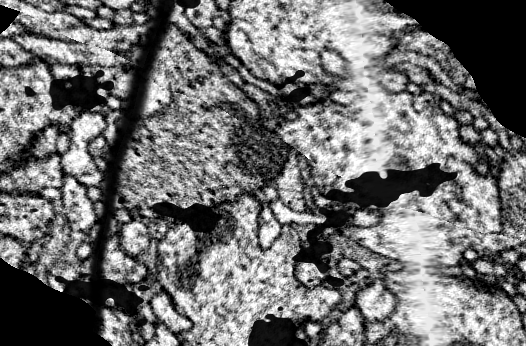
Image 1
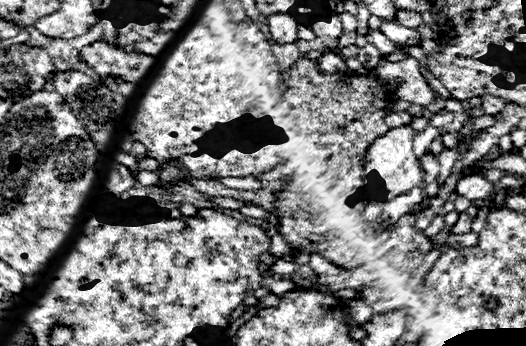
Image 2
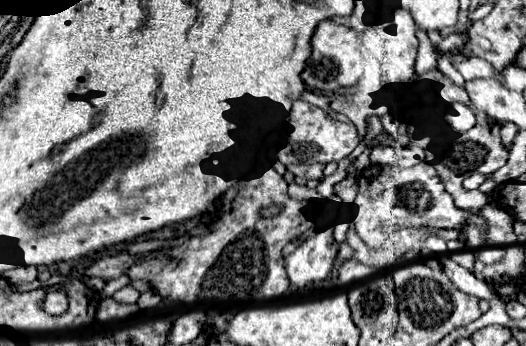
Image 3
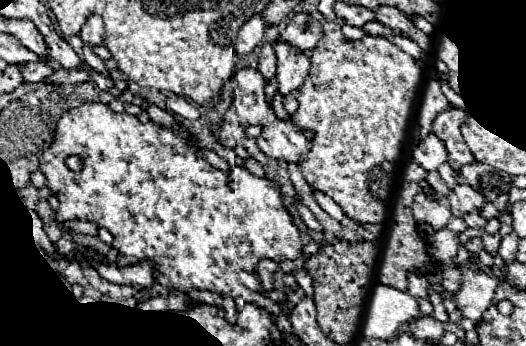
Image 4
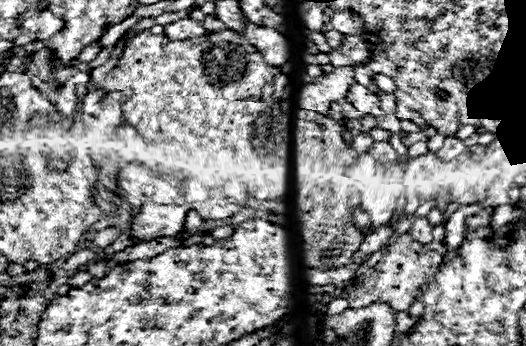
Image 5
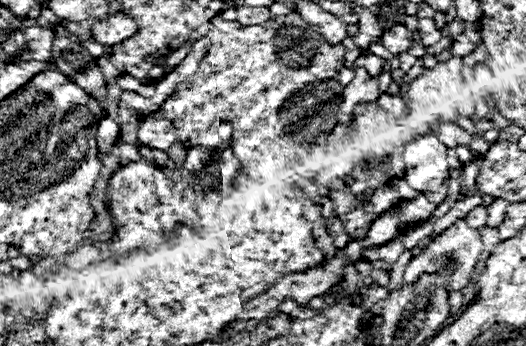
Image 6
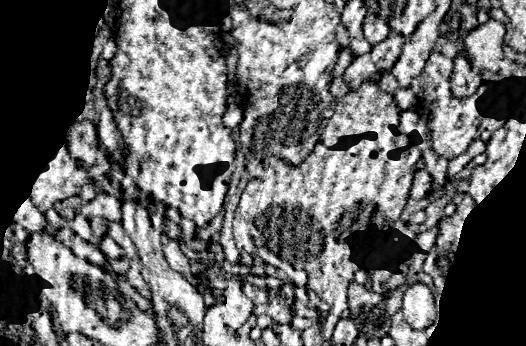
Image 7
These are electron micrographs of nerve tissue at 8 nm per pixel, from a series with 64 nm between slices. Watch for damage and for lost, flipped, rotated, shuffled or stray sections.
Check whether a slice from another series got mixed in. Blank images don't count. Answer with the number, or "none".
3

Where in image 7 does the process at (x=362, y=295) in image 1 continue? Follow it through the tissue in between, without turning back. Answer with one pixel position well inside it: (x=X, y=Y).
(x=374, y=30)

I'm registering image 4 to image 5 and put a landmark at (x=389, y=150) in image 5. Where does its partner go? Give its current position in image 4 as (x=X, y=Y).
(x=428, y=308)

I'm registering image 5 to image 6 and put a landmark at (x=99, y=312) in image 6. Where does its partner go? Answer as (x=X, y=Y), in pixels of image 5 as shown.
(x=88, y=328)

